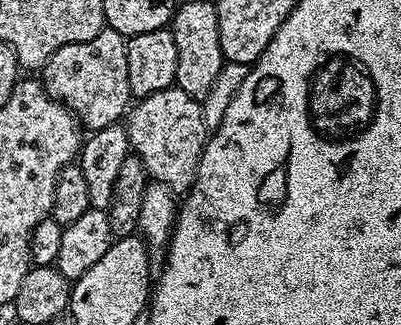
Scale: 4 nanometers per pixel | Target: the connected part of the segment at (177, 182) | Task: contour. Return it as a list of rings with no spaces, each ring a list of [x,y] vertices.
[[[174,85],[166,87],[152,95],[142,96],[130,108],[125,119],[125,126],[127,137],[131,142],[132,152],[139,156],[139,160],[145,165],[148,176],[154,182],[167,184],[175,193],[186,193],[194,187],[195,174],[199,168],[201,153],[205,149],[209,138],[209,130],[202,117],[202,102],[200,100],[189,97],[189,93],[185,93]]]

